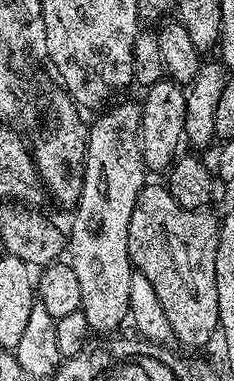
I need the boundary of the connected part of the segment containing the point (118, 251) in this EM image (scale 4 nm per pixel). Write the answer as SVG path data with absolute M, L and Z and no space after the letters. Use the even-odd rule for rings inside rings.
M119 102L114 105L110 110L104 111L103 116L94 125L90 125L87 133L87 161L83 164L83 185L81 186L81 198L78 204L73 209L73 215L71 218L71 231L69 233L69 239L71 239L71 257L69 257L69 263L73 274L77 274L77 286L81 286L81 302L79 303L80 309L85 314L85 318L89 318L89 326L92 333L98 334L98 332L111 332L107 334L118 333L119 327L122 326L123 320L128 319L128 312L130 310L130 278L133 273L133 265L131 263L131 255L127 249L127 239L129 238L129 232L127 225L129 223L129 217L131 215L131 209L135 203L135 199L139 197L139 191L145 187L145 180L143 180L143 174L145 174L145 167L143 157L141 155L141 144L137 139L137 133L140 131L140 105L135 104L123 104Z

